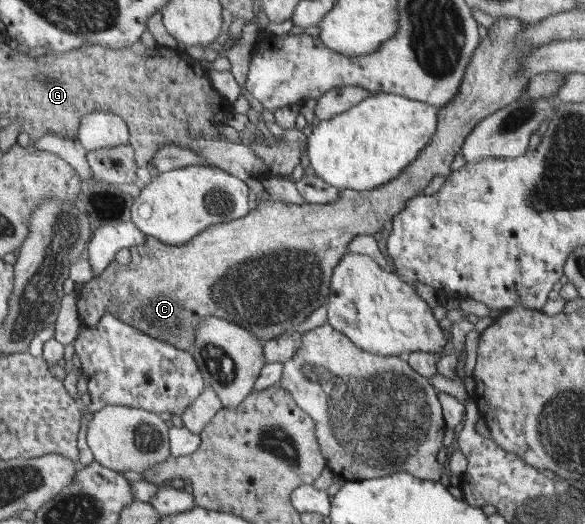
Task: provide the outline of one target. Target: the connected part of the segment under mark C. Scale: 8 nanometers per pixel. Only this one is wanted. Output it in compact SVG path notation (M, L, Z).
M513 17L496 19L488 29L487 37L483 37L482 44L474 53L458 95L438 109L437 133L433 135L431 143L394 180L367 191L340 190L339 197L326 204L305 202L299 205L275 198L258 201L255 213L251 212L238 220L211 225L185 245L164 244L153 236L146 236L145 243L129 248L133 259L131 264L120 265L114 261L103 273L85 282L76 293L76 308L81 323L97 325L100 318L109 313L151 337L188 351L194 348L199 327L202 327L201 321L205 321L207 317L221 317L231 323L243 325L264 342L301 325L315 309L329 300L334 269L348 252L349 243L358 235L373 236L388 227L389 222L403 211L412 197L417 193L423 195L423 189L435 175L447 178L457 151L462 151L461 145L466 143L473 129L488 116L517 101L526 91L529 77L522 72L522 60L527 51L536 47L520 48L515 45L515 38L524 30L524 25Z

